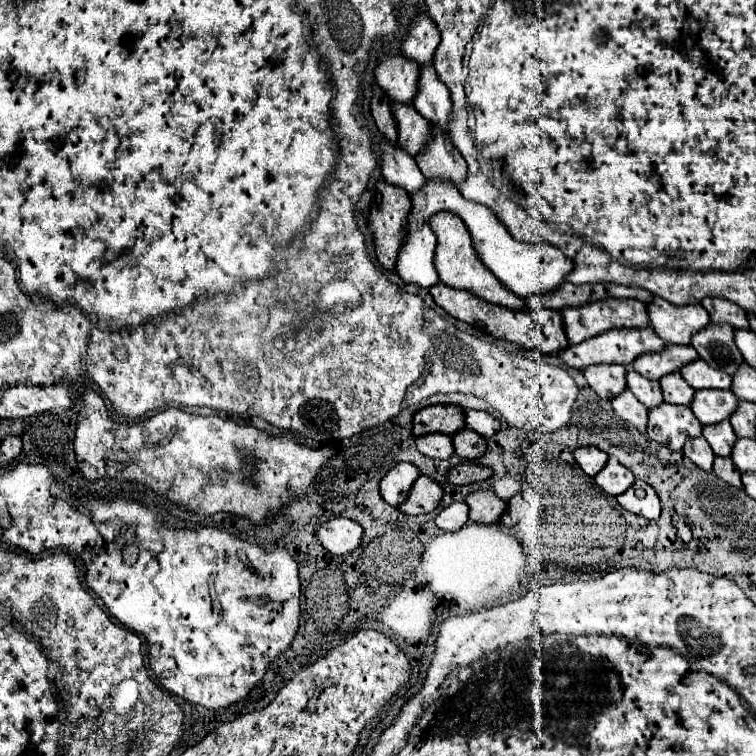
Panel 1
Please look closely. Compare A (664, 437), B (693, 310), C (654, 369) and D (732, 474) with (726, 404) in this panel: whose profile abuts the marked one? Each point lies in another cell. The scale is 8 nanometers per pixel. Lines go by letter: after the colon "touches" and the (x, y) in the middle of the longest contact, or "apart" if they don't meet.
A: touches (695, 415)
B: apart
C: apart
D: apart

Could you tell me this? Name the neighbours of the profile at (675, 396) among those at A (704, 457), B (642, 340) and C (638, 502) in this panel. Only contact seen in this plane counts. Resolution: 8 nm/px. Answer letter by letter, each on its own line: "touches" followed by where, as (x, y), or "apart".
A: apart
B: apart
C: apart

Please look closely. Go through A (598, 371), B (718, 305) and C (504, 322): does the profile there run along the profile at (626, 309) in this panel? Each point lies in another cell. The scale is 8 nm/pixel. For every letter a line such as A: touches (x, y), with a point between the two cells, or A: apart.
A: apart
B: apart
C: touches (563, 327)

